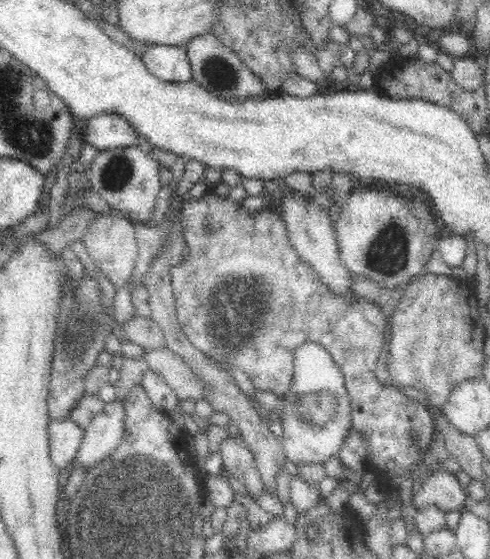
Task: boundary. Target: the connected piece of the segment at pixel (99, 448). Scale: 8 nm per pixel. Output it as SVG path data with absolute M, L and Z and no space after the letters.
M120 400L112 401L92 419L88 428L84 430L81 447L72 461L77 467L92 467L100 462L104 455L110 455L122 437L124 425L124 403Z

